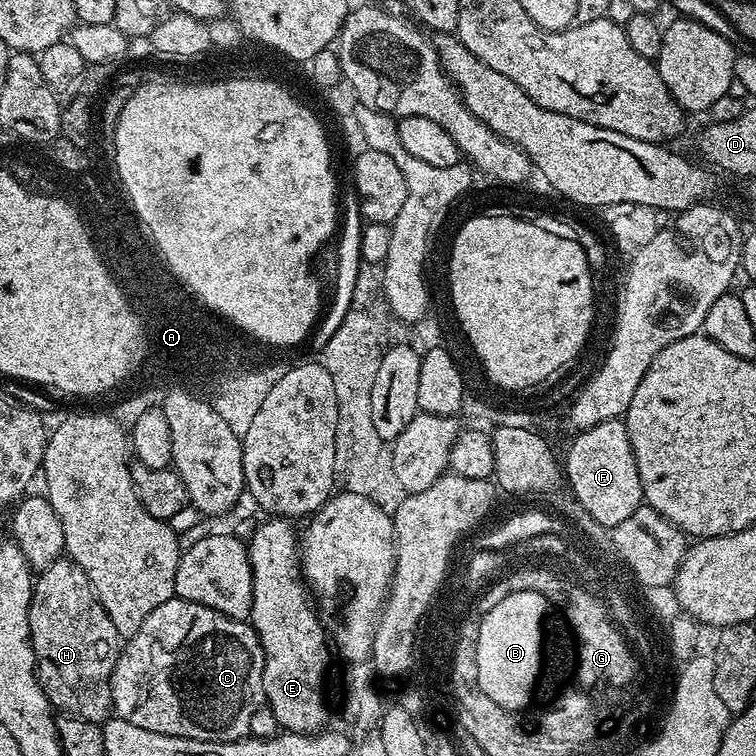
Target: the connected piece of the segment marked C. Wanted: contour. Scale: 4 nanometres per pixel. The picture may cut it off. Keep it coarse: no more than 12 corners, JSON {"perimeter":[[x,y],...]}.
{"perimeter":[[173,598],[127,637],[119,719],[234,742],[265,707],[251,623]]}

